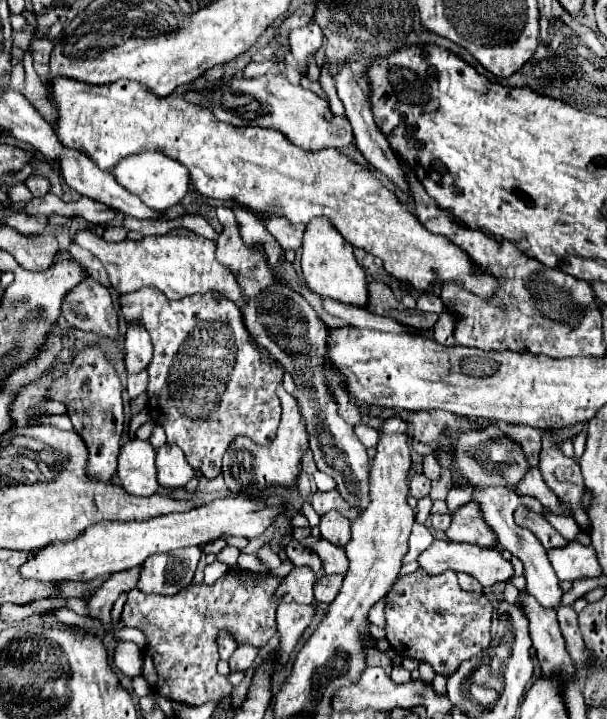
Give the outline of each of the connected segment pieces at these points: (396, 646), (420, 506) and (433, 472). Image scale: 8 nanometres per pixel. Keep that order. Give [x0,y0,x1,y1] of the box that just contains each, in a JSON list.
[[385,569,493,675],[415,496,433,524],[423,455,441,481]]

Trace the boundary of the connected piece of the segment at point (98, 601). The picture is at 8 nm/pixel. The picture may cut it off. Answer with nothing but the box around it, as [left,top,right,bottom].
[87,567,145,645]

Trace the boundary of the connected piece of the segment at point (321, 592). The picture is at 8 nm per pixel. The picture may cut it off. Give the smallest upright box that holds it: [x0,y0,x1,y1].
[315,575,343,603]

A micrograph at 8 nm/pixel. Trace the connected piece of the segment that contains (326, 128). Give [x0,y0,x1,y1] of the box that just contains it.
[183,73,353,151]

